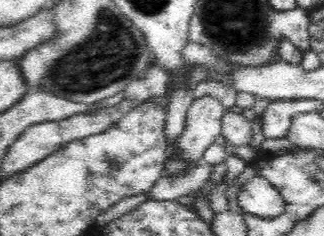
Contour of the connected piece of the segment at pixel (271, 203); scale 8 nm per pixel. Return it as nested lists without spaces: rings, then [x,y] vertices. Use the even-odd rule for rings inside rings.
[[[253,176],[241,186],[238,203],[242,210],[260,218],[279,217],[286,205],[281,193],[261,176]]]

